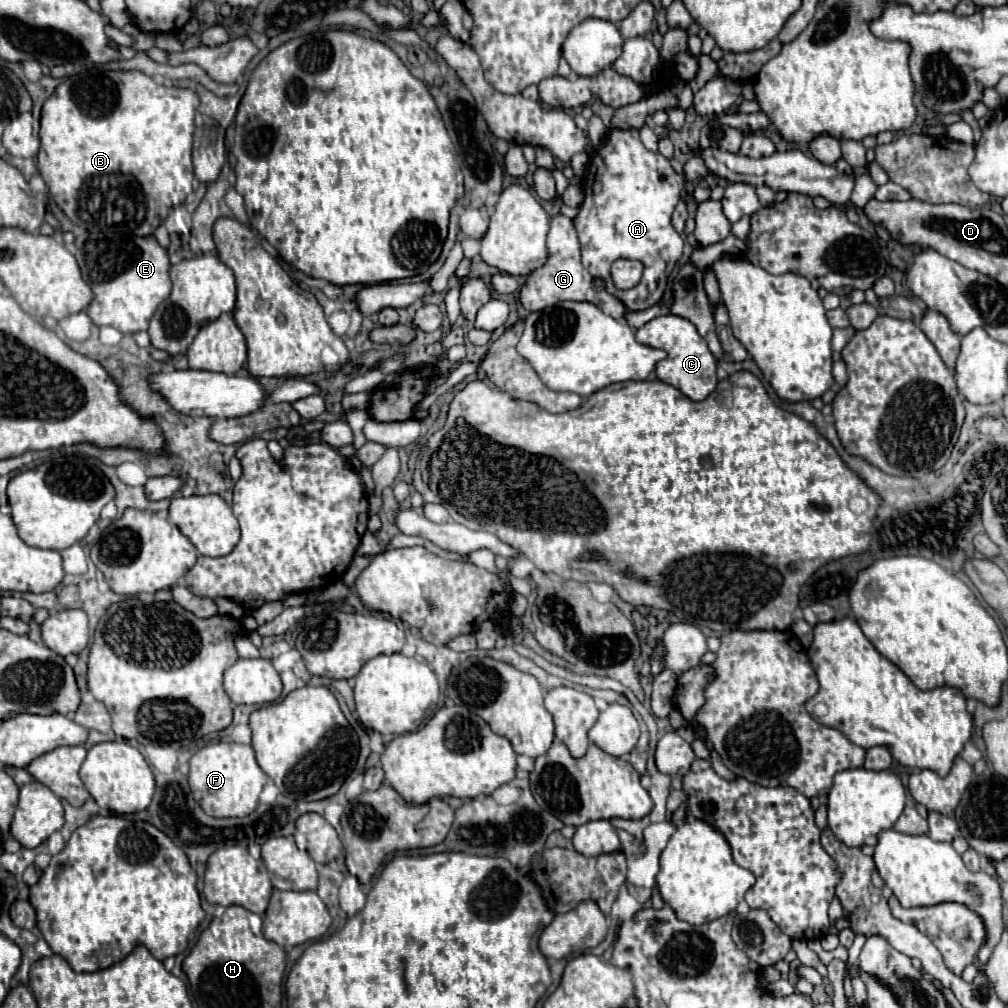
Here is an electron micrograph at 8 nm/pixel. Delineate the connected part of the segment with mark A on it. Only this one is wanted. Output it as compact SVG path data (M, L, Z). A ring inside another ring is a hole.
M613 127L605 143L593 153L591 165L583 177L583 203L573 225L581 245L581 263L593 275L605 281L605 289L621 299L629 311L649 309L655 301L659 275L669 261L679 261L683 237L671 225L671 213L681 197L683 177L671 163L643 147L639 129ZM615 259L639 259L645 265L643 279L637 287L619 291L611 281L611 263Z

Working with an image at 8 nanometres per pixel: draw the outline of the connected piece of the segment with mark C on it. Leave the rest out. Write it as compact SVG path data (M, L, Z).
M673 313L659 315L637 329L637 341L643 345L649 345L649 347L667 351L667 359L657 363L655 373L661 381L673 385L675 389L685 393L689 399L703 401L709 393L715 391L715 387L717 387L717 361L715 361L713 353L709 351L705 339L697 333L697 329L691 321L687 321L679 315L673 315Z

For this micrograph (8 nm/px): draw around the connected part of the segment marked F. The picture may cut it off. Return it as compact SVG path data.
M219 741L199 749L189 761L189 787L201 809L211 817L245 817L253 813L265 783L267 775L257 765L251 745Z

